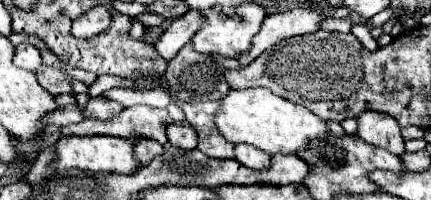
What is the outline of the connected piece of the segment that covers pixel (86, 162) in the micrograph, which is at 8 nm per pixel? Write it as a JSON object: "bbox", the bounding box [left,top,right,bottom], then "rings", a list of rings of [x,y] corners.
{"bbox":[56,136,136,174],"rings":[[[64,136],[56,142],[56,172],[80,168],[90,172],[114,172],[114,174],[132,174],[136,172],[134,144],[126,138],[116,136]]]}

